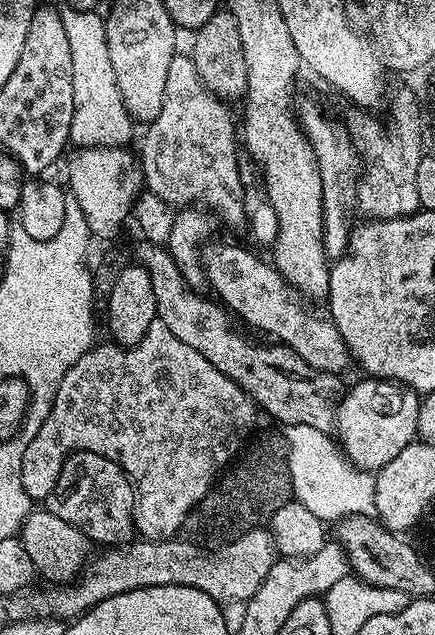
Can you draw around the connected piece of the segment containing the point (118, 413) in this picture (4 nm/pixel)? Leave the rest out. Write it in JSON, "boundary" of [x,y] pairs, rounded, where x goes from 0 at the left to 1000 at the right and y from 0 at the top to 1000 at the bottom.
{"boundary":[[[356,504],[310,545],[251,543],[218,542],[209,545],[200,557],[177,559],[170,569],[154,575],[147,598],[138,598],[129,608],[129,624],[120,630],[115,647],[106,652],[101,668],[92,668],[92,680],[83,680],[83,687],[74,687],[74,693],[60,698],[60,710],[46,724],[46,762],[55,762],[55,775],[64,775],[71,787],[101,787],[120,775],[143,742],[143,732],[163,715],[172,715],[177,709],[221,712],[264,728],[308,762],[310,836],[336,850],[379,850],[411,839],[418,822],[437,802],[455,795],[455,789],[478,776],[503,748],[545,723],[552,710],[568,701],[570,691],[586,682],[584,628],[556,616],[524,592],[515,592],[515,586],[506,586],[494,576],[478,573],[478,567],[469,567],[469,561],[460,561],[460,554],[451,554],[451,548],[432,548],[432,542],[423,542],[423,535],[405,535],[405,529],[395,529],[395,523],[386,523],[386,510],[375,507]]]}

